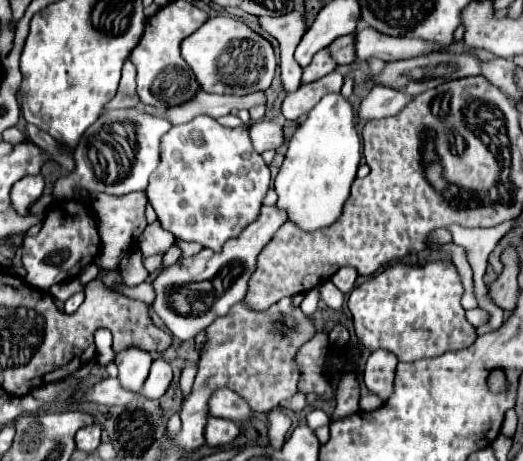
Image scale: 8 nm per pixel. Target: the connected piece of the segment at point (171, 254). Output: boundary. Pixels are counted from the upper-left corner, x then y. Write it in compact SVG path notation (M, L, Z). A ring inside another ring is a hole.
M174 244L174 246L172 246L172 248L170 248L166 254L164 254L162 266L160 266L160 268L158 268L154 274L150 274L150 276L148 276L148 280L154 280L154 278L156 278L156 276L158 276L158 274L164 270L164 268L168 268L168 266L176 264L176 260L178 260L178 258L180 258L180 248Z

